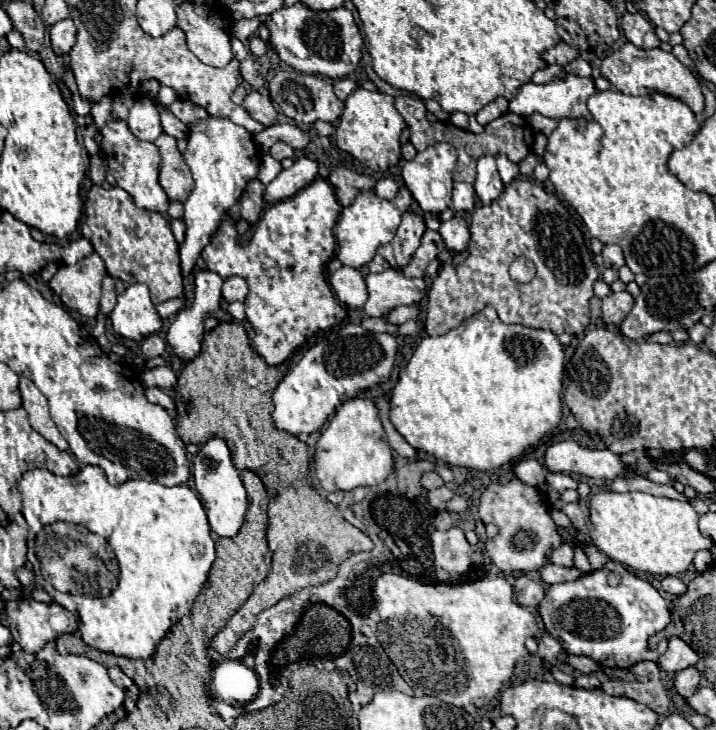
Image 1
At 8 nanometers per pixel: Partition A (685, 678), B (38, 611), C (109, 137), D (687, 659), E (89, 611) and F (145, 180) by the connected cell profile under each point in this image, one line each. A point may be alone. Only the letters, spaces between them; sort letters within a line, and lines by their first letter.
A
B
C F
D
E

